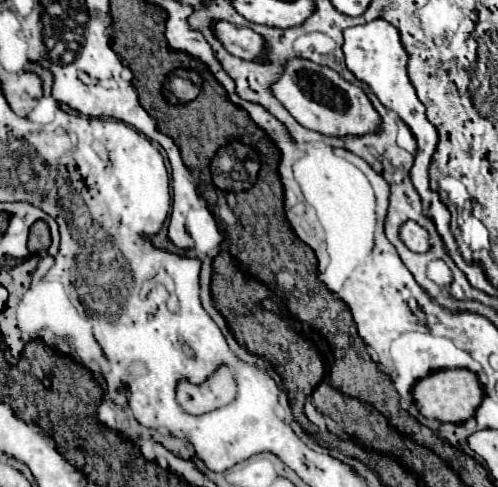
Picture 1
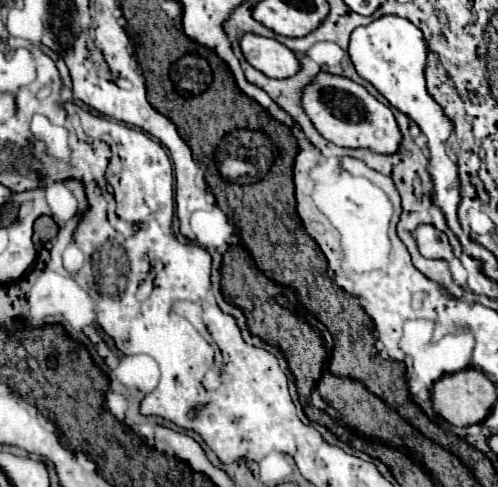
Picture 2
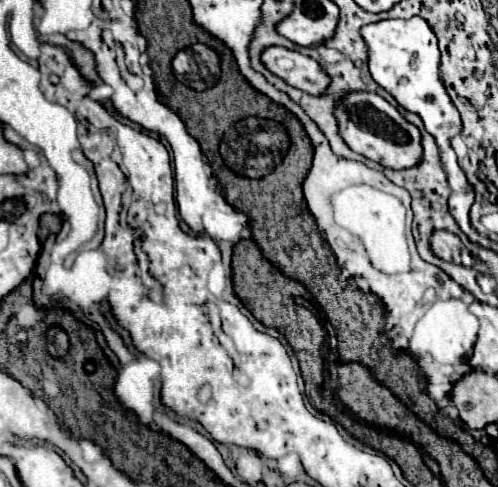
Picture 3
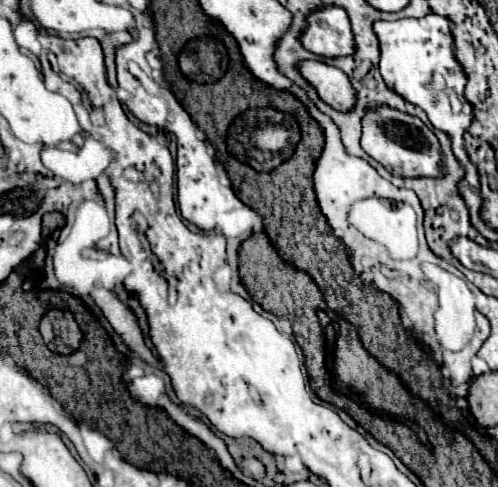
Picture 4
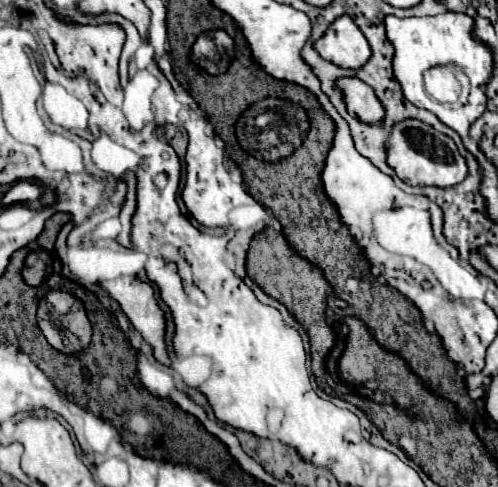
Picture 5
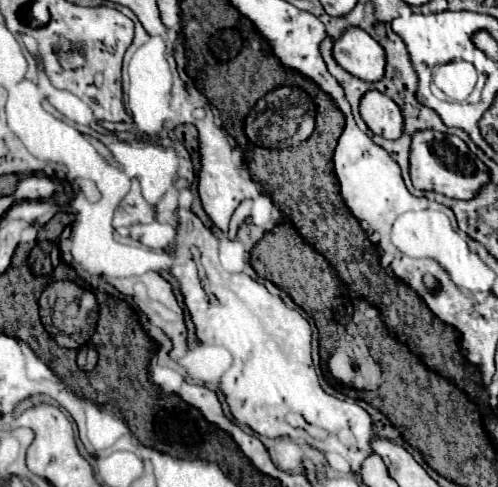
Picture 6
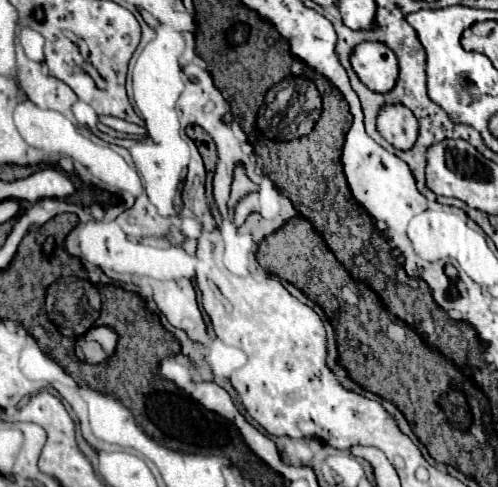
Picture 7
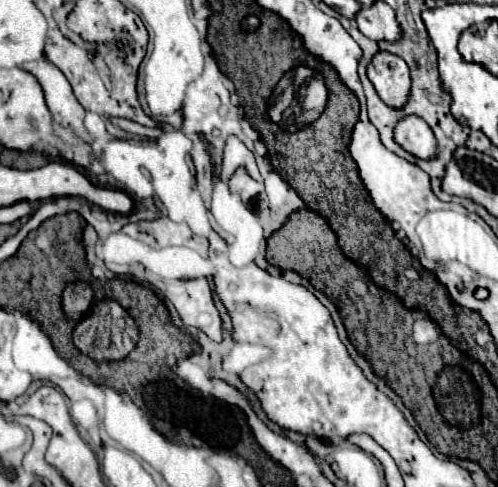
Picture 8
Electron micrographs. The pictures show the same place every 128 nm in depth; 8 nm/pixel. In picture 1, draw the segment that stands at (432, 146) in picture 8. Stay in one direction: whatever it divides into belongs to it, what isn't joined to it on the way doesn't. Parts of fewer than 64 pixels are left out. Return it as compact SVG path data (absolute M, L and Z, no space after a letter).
M226 20L212 22L212 30L216 38L222 42L222 46L238 58L244 60L256 60L262 62L266 58L266 44L260 34L256 34L250 28L236 28L234 24Z

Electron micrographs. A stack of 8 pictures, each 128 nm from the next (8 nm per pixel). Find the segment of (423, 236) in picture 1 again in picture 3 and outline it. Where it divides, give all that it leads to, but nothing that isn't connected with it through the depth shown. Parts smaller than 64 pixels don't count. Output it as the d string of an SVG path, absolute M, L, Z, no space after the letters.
M434 230L430 234L430 248L432 248L434 256L438 256L446 262L456 264L456 260L460 260L462 266L472 266L476 262L476 258L464 248L460 238L446 230Z

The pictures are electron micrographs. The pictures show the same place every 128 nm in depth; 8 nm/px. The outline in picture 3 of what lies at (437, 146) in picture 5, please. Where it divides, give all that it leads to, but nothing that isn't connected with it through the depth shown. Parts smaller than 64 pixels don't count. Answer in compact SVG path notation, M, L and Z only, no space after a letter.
M348 92L336 104L336 122L348 148L374 162L380 162L382 166L402 170L412 168L422 160L420 130L404 120L392 104L374 92Z

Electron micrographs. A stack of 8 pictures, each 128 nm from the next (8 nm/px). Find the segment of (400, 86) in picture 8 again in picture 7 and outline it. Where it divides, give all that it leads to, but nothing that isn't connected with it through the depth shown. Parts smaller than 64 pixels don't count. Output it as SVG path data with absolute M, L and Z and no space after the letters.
M360 42L350 56L358 78L374 92L388 92L398 78L398 60L394 52L380 42Z

